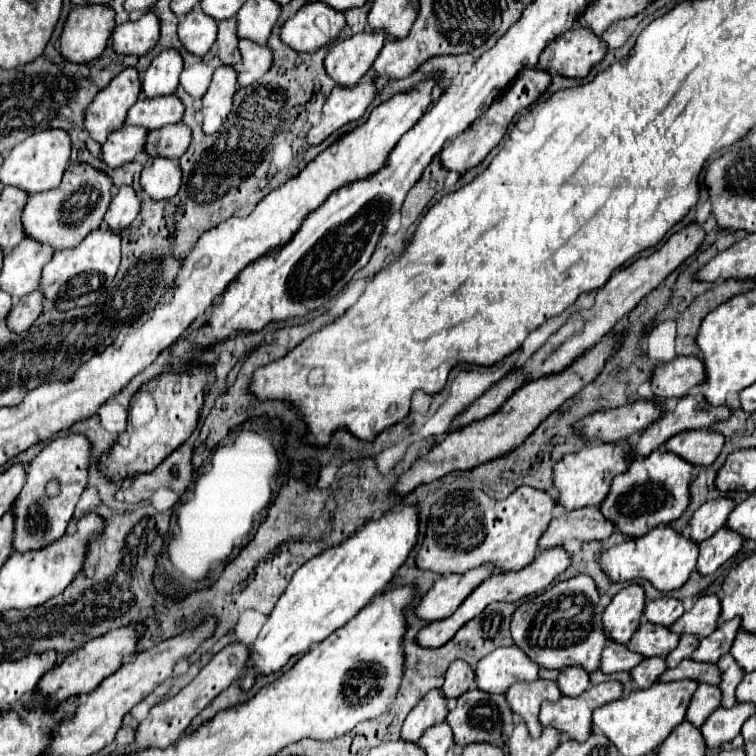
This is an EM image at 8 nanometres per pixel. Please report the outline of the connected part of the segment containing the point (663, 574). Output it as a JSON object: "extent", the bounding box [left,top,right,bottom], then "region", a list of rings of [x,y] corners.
{"extent":[598,526,698,592],"region":[[[658,526],[654,530],[648,530],[640,538],[628,538],[610,550],[604,550],[598,562],[610,582],[632,582],[642,578],[648,580],[656,590],[670,592],[680,588],[688,580],[690,572],[696,568],[696,560],[698,560],[696,544],[688,542],[688,538],[682,538],[670,526]]]}

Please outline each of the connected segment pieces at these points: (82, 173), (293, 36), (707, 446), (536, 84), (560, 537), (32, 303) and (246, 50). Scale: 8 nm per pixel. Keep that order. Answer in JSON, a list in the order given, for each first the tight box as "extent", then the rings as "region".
[{"extent":[22,162,112,250],"region":[[[82,162],[70,164],[58,188],[48,190],[44,194],[28,196],[28,202],[22,210],[22,228],[26,238],[48,244],[54,250],[78,246],[92,230],[96,230],[102,224],[104,210],[108,210],[108,204],[112,200],[112,188],[112,180],[96,168]]]},{"extent":[280,2,344,52],"region":[[[312,2],[302,6],[280,30],[280,40],[294,52],[314,52],[330,44],[344,28],[344,14]]]},{"extent":[664,430,724,466],"region":[[[688,430],[672,436],[664,448],[694,466],[710,466],[724,446],[724,438],[710,430]]]},{"extent":[440,68,550,174],"region":[[[536,68],[522,70],[522,72],[514,78],[512,86],[510,86],[480,118],[476,118],[476,122],[474,122],[464,134],[456,136],[452,142],[448,142],[448,146],[442,148],[442,152],[440,152],[440,164],[442,164],[446,170],[458,172],[458,174],[464,174],[464,172],[468,172],[470,168],[478,166],[478,164],[488,156],[488,152],[504,138],[506,128],[508,128],[508,124],[512,122],[512,118],[514,118],[520,110],[532,106],[532,104],[538,100],[538,96],[540,96],[548,86],[550,86],[550,74],[548,74],[548,72],[540,72],[540,70],[536,70]]]},{"extent":[538,508,614,550],"region":[[[580,508],[572,512],[562,512],[552,518],[546,532],[538,540],[538,550],[564,546],[568,540],[592,542],[606,540],[614,532],[612,522],[600,514],[598,508]]]},{"extent":[6,290,44,334],"region":[[[38,290],[28,294],[28,296],[24,296],[24,298],[20,298],[18,304],[12,306],[12,310],[10,310],[8,318],[6,318],[8,328],[12,332],[16,332],[16,334],[28,330],[34,324],[34,320],[40,316],[42,304],[44,304],[44,298],[40,298]]]},{"extent":[238,40,272,88],"region":[[[240,40],[238,50],[242,56],[238,70],[238,86],[246,88],[254,84],[272,66],[272,50],[268,46],[254,46],[254,42]]]}]

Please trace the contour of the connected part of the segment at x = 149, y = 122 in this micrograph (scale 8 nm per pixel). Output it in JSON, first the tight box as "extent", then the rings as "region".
{"extent":[124,94,184,130],"region":[[[174,94],[164,98],[138,98],[138,102],[128,110],[124,124],[156,130],[166,124],[180,122],[182,114],[184,106]]]}

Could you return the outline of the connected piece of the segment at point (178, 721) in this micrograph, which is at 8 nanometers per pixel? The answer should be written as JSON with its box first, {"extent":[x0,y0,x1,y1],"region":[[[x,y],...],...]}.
{"extent":[128,642,248,752],"region":[[[234,642],[234,644],[226,646],[222,652],[218,652],[210,660],[210,664],[204,666],[200,670],[200,674],[186,688],[182,688],[168,702],[162,702],[150,710],[148,718],[144,722],[140,722],[134,730],[136,732],[136,738],[134,738],[136,748],[128,748],[128,752],[142,752],[148,748],[162,748],[164,750],[172,742],[176,742],[184,734],[184,730],[190,726],[194,716],[198,712],[202,712],[222,690],[226,690],[238,678],[238,674],[244,670],[246,662],[248,662],[248,646],[244,646],[242,642]]]}

